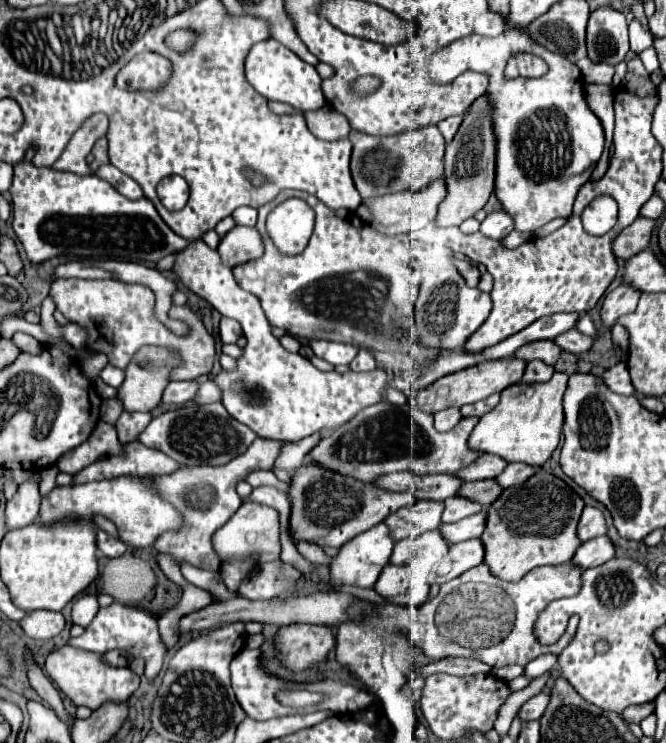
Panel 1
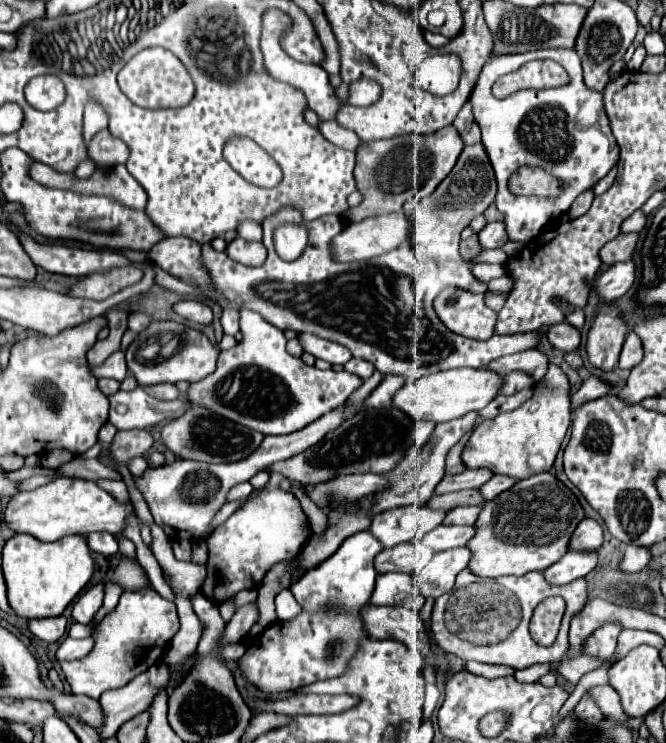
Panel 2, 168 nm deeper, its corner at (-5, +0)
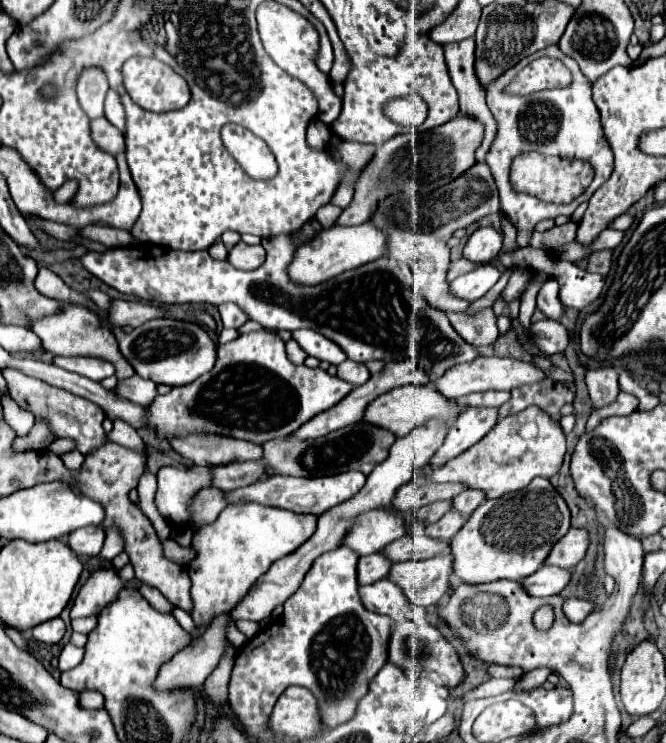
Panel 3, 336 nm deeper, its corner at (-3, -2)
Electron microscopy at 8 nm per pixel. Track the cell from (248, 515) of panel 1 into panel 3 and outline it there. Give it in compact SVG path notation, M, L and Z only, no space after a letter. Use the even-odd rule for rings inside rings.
M234 503L214 523L196 531L192 537L196 559L186 567L192 579L194 611L190 615L194 623L204 625L220 613L230 613L274 561L290 555L312 537L316 519L316 515L300 515L262 503Z

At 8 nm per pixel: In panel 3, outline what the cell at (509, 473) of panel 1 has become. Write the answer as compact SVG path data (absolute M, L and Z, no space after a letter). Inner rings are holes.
M466 489L462 491L458 497L454 497L454 509L460 511L462 515L470 517L474 513L474 509L484 503L484 491L476 491L476 489Z

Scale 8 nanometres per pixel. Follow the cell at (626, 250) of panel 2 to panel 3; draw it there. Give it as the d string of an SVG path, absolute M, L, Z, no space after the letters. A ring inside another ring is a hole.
M602 249L602 251L594 251L588 257L588 271L592 273L600 273L606 275L612 267L612 249Z

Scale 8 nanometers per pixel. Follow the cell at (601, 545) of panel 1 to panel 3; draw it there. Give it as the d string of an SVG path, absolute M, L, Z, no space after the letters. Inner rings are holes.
M544 565L540 567L540 571L536 571L536 575L530 575L528 579L524 579L522 585L534 597L548 597L548 595L560 593L570 583L570 579L572 579L572 571Z

